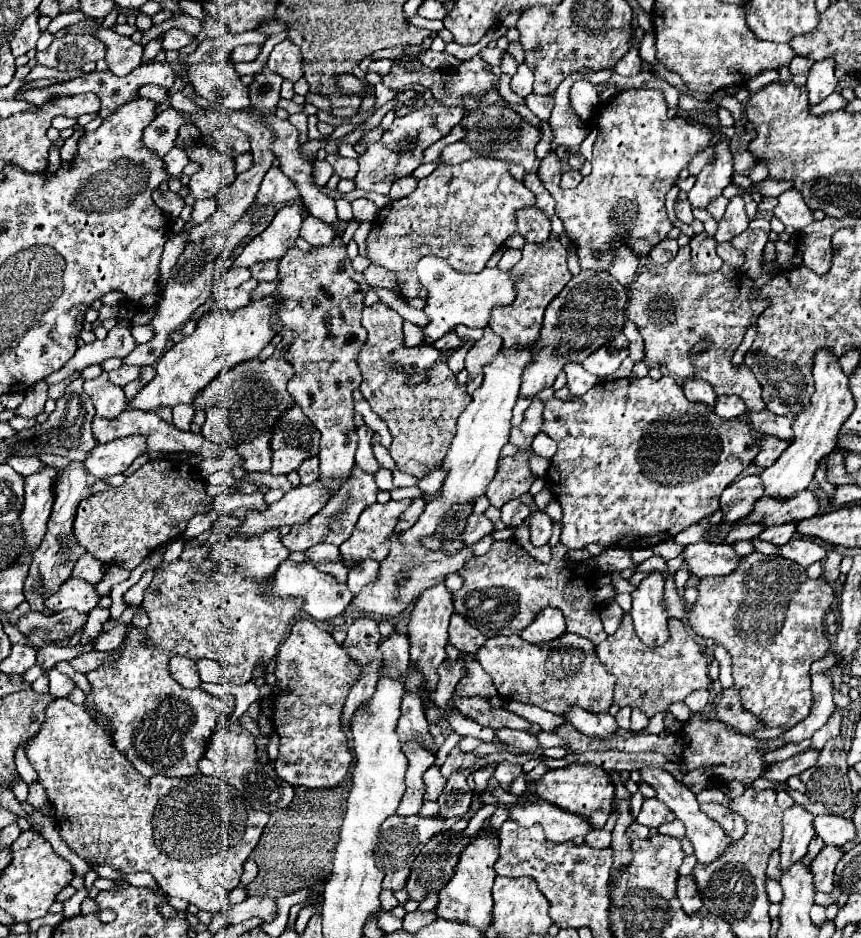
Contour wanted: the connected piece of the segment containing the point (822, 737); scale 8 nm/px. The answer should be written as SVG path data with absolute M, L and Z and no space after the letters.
M836 706L834 714L828 718L828 722L812 736L812 748L816 752L820 752L830 738L834 738L834 736L840 734L840 726L842 726L842 708Z

